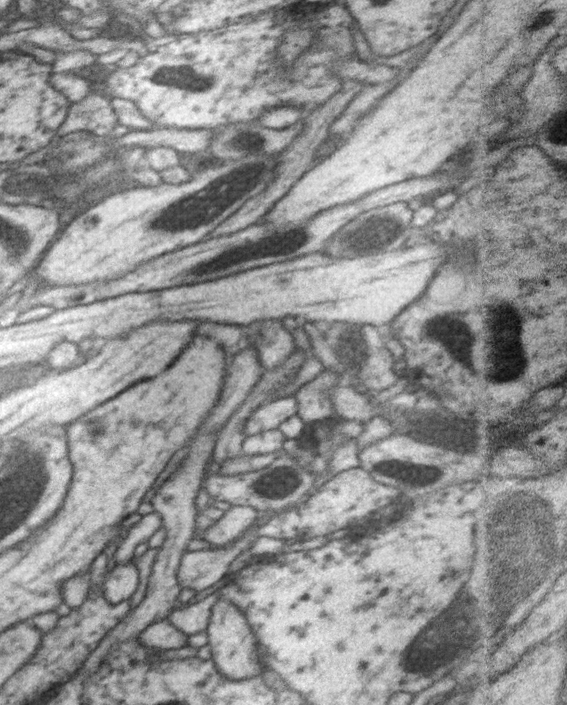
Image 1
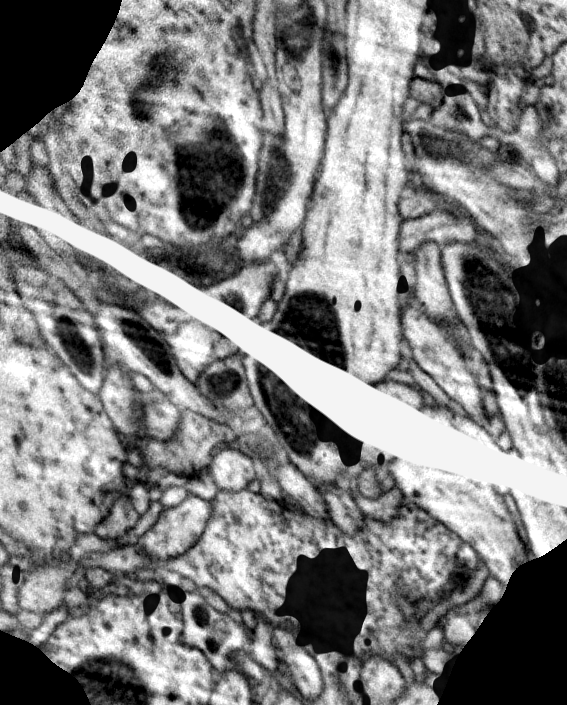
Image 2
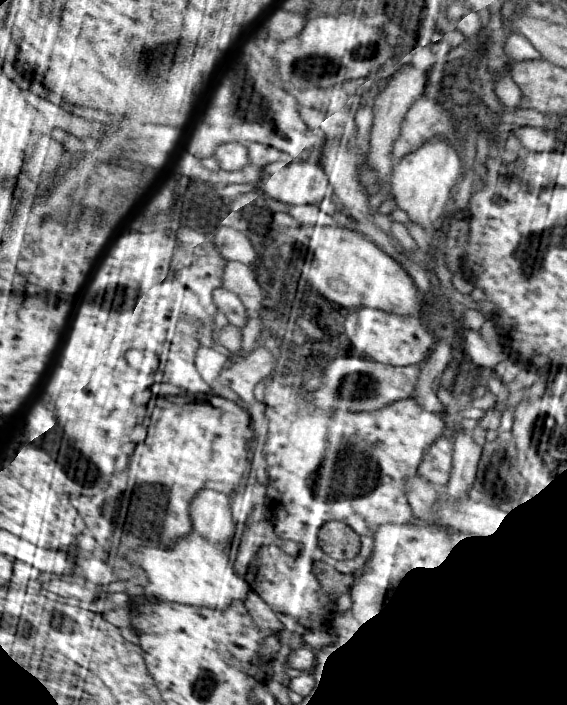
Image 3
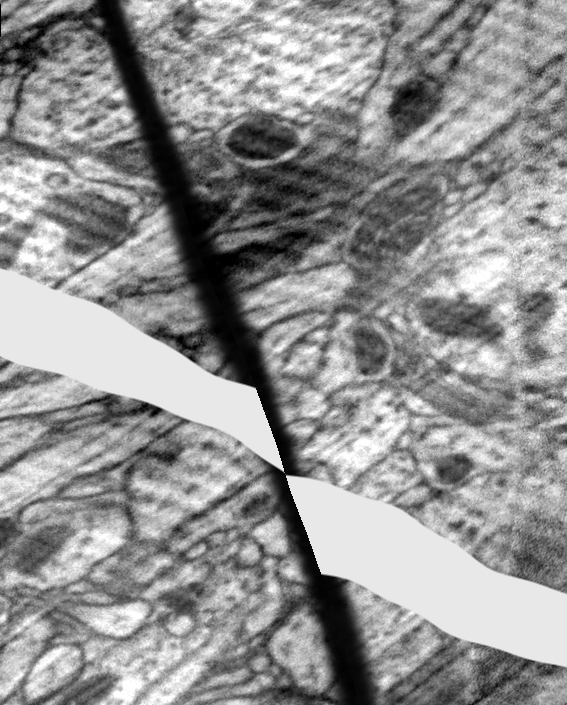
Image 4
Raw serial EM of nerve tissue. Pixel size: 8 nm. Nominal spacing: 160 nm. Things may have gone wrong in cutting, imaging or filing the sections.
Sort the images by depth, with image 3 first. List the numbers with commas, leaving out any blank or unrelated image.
3, 2, 4, 1

